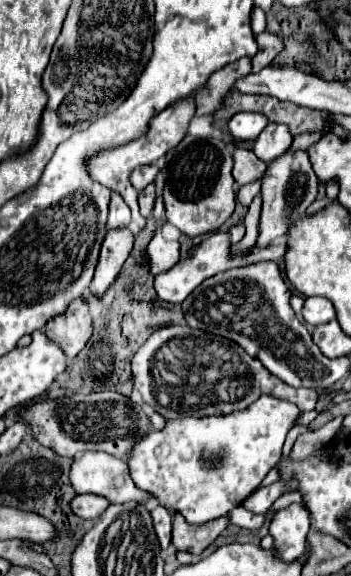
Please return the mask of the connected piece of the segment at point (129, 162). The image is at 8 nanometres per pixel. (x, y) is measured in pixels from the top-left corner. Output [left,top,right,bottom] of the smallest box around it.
[90,93,196,231]

